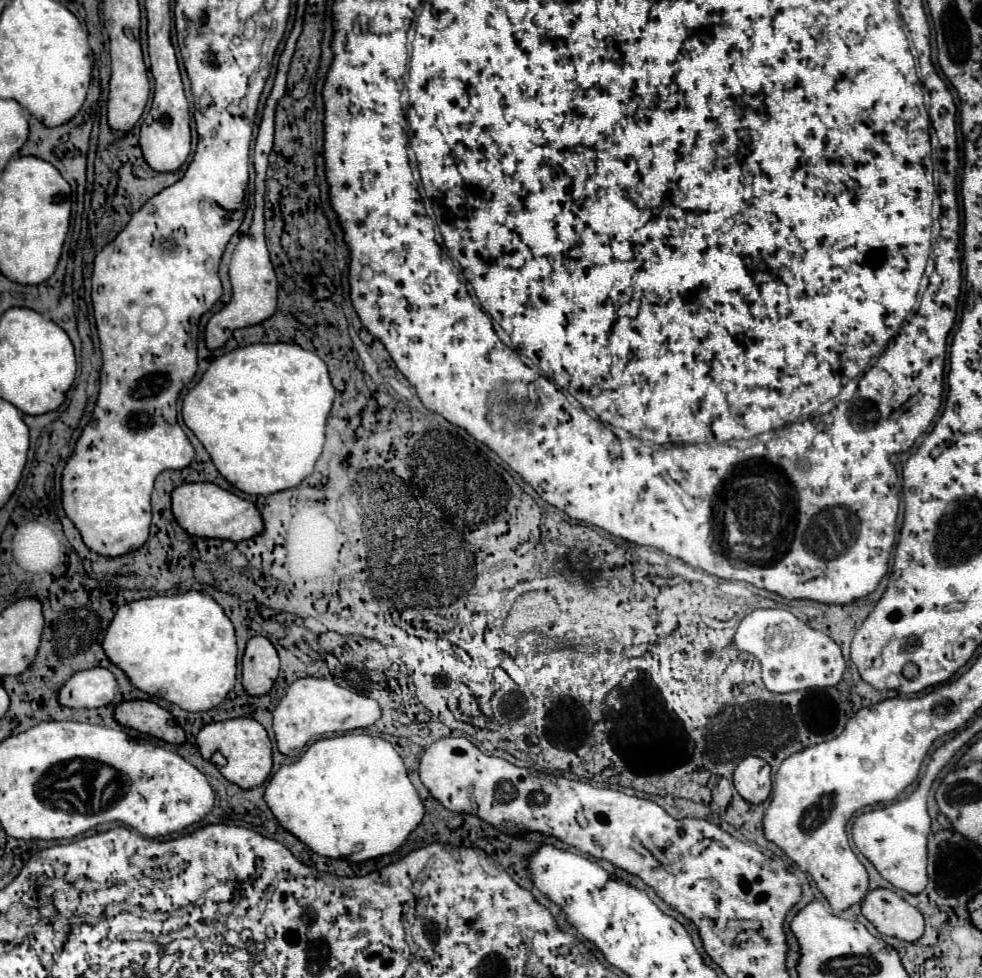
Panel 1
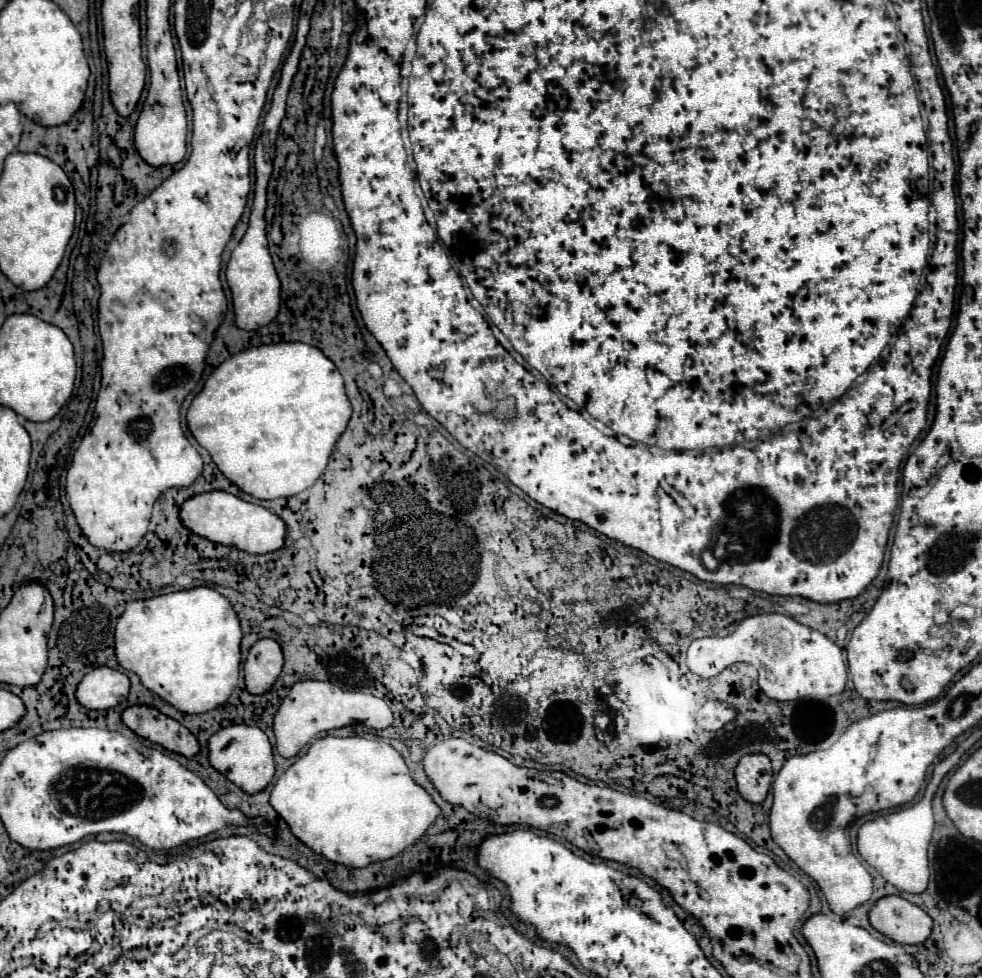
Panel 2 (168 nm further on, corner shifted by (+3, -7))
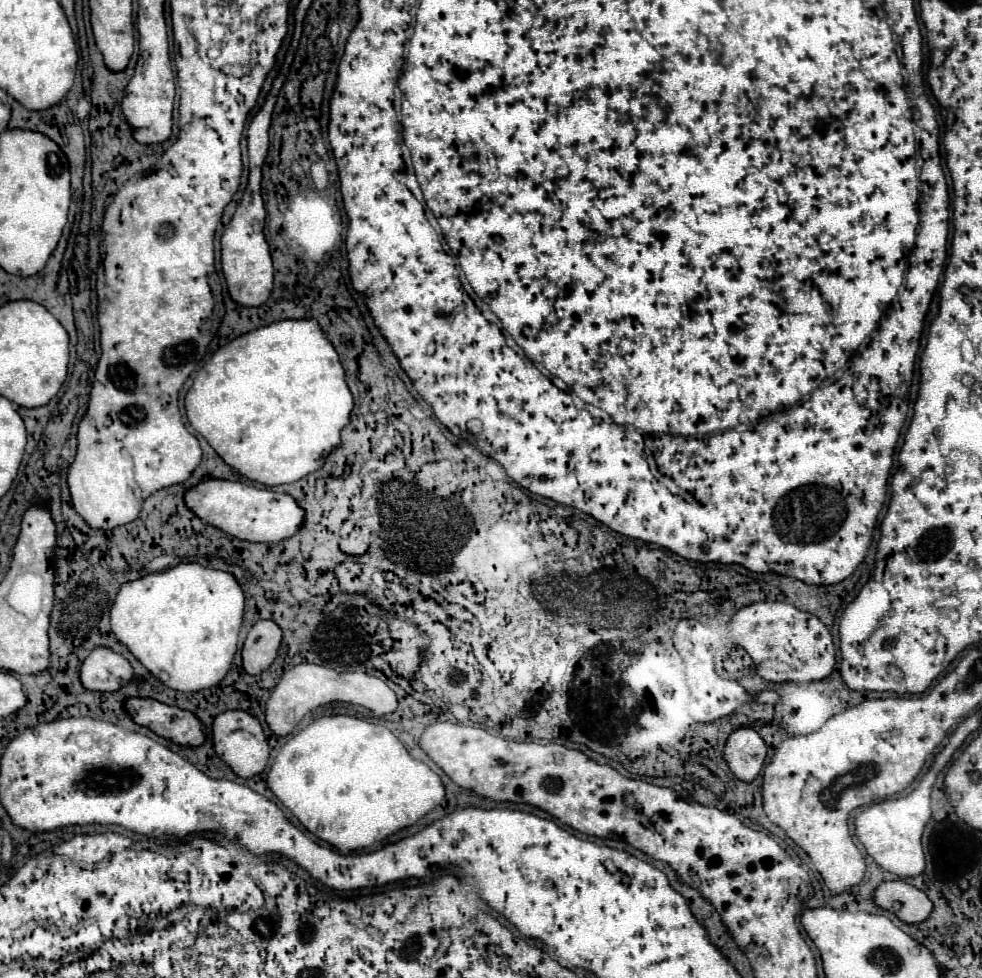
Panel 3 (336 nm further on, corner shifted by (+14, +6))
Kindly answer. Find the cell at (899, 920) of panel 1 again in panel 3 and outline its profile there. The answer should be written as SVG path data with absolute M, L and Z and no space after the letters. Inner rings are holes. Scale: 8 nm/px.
M905 880L883 882L875 892L875 902L877 906L897 914L907 924L923 922L933 912L933 902L927 894Z

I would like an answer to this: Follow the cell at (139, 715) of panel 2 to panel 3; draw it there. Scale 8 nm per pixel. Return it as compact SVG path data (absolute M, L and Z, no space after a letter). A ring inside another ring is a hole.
M129 698L127 712L131 718L151 728L157 736L173 740L181 746L201 746L205 742L205 732L201 730L201 720L189 712L151 698Z

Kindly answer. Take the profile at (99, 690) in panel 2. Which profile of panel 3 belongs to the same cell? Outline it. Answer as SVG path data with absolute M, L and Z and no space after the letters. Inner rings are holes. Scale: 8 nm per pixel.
M95 648L81 666L81 682L89 690L115 692L129 684L133 678L133 668L129 660L111 648Z

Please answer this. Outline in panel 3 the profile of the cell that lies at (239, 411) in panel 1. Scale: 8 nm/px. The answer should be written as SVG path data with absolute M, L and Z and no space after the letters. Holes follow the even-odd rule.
M299 318L299 320L279 320L273 322L269 326L261 326L253 332L247 332L239 338L235 338L233 342L229 342L227 346L221 346L213 358L199 370L199 374L193 380L193 386L189 388L187 396L185 396L185 410L187 410L187 418L189 424L205 436L205 440L215 448L215 452L231 466L235 468L239 474L243 474L249 480L261 482L265 486L279 486L279 484L291 484L297 482L301 478L305 478L307 474L317 472L323 464L325 458L329 456L331 450L335 450L341 444L341 430L349 424L351 418L351 410L353 410L353 396L349 392L349 386L345 382L345 370L339 362L339 356L333 348L333 344L329 342L329 338L325 336L325 332L321 330L319 322L313 318Z

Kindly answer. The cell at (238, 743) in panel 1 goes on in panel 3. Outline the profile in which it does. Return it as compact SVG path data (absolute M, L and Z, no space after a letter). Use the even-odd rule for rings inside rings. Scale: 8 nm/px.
M227 710L215 718L213 744L215 744L215 754L223 758L231 766L231 770L241 778L251 778L255 774L261 774L267 766L269 746L267 746L263 728L255 716L243 710Z

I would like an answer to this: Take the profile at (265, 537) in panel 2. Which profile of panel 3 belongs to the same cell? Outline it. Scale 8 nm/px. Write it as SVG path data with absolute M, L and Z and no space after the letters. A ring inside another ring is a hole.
M207 480L187 490L187 506L205 522L247 542L281 542L297 534L303 526L305 510L297 500L283 492L255 488L231 480Z

